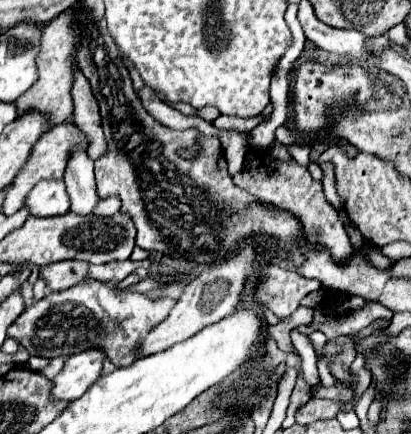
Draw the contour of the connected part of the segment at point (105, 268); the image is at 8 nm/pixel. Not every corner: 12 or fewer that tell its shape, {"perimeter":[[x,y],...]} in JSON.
{"perimeter":[[125,260],[89,266],[95,280],[119,284],[139,266],[149,269],[151,261]]}

